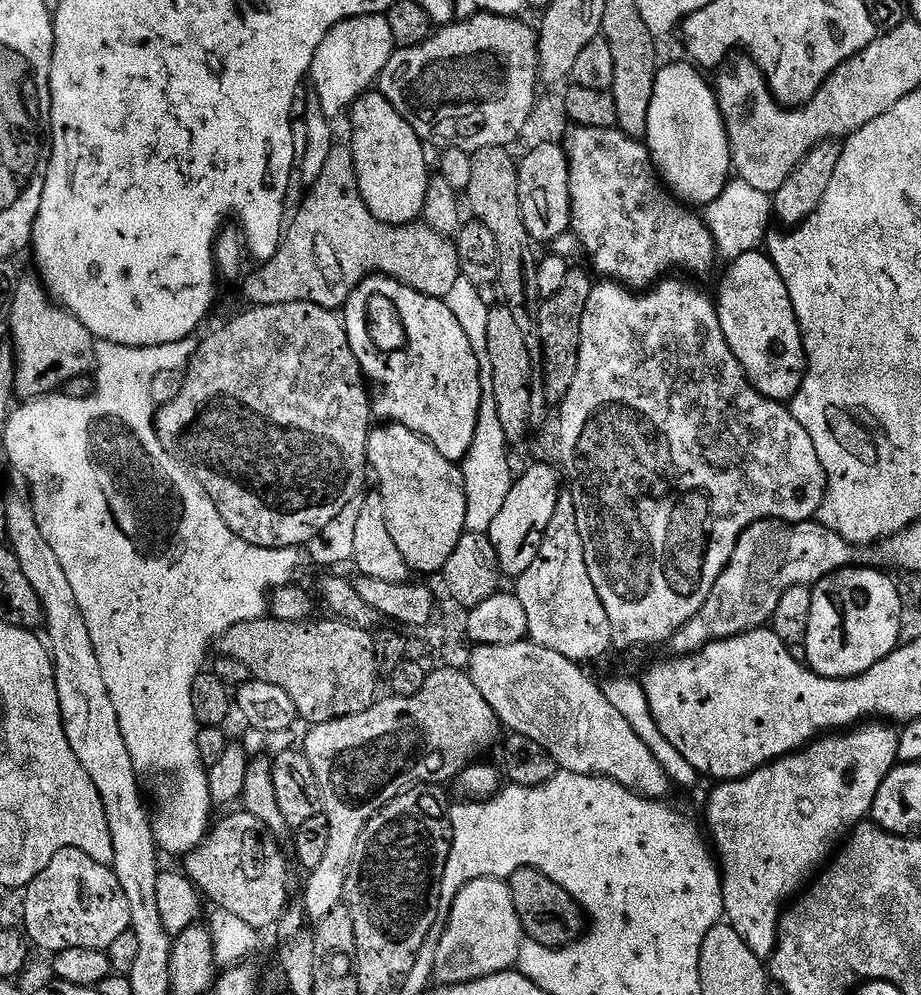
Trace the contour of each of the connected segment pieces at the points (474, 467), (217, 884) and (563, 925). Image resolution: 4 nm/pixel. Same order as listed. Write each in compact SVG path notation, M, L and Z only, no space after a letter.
M481 407L478 426L474 430L474 442L462 461L464 526L469 532L487 533L490 522L494 520L494 514L498 514L506 494L512 488L514 471L512 472L512 464L508 461L508 451L510 445L502 430L502 422L497 421L497 416L491 407Z
M237 810L229 814L225 820L217 819L214 827L205 836L198 847L183 857L182 868L189 880L200 889L205 897L213 900L215 907L228 911L237 918L242 918L246 926L255 930L263 930L279 925L284 909L289 907L288 900L288 860L280 849L275 835L269 832L268 825L263 824L254 814Z
M520 868L507 877L510 894L514 894L514 910L518 910L525 937L547 948L564 948L580 939L586 931L586 917L576 896L566 894L558 882L546 878L536 868Z

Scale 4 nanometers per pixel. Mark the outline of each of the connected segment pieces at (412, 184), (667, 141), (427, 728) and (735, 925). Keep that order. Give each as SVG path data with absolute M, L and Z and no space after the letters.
M369 90L356 99L350 109L352 140L350 151L356 163L356 177L362 198L374 214L387 224L411 224L421 219L430 179L428 160L424 157L425 141L386 102L378 90Z
M683 63L668 64L665 68L663 65L656 73L646 143L652 162L656 165L656 171L672 195L692 206L697 206L696 204L707 206L710 202L714 202L714 198L718 198L718 194L722 194L722 190L733 175L730 142L724 125L724 115L716 101L713 85L709 81L707 84L699 76L701 73L691 63Z
M437 667L436 672L429 671L425 678L425 685L418 694L413 697L398 697L396 695L389 695L389 700L383 698L377 699L366 710L362 710L353 716L347 716L341 720L331 720L325 724L313 724L307 729L308 737L304 740L302 751L304 757L310 762L310 770L314 770L314 778L320 787L320 798L322 801L322 814L330 822L330 843L326 846L326 858L322 858L322 863L318 866L318 870L314 870L307 877L308 885L304 888L304 904L302 903L302 912L309 921L318 922L322 918L326 918L326 914L330 914L330 910L334 910L334 906L342 903L344 898L344 891L346 890L346 878L348 877L348 867L354 858L354 846L358 842L358 838L362 834L364 827L374 819L377 814L384 807L389 804L394 798L398 798L407 788L413 786L444 786L444 783L455 781L456 775L461 770L467 768L469 763L477 759L476 756L482 752L488 752L492 747L499 745L502 740L502 725L500 719L496 717L496 712L490 706L490 702L486 698L482 698L478 686L474 686L472 677L468 675L467 671L450 669L444 667Z
M864 722L848 731L841 730L835 734L825 734L813 740L811 744L791 752L788 756L781 756L779 760L765 764L757 772L751 772L742 780L725 780L715 785L716 789L708 796L708 828L712 831L712 838L718 848L716 852L718 856L720 854L719 859L722 861L724 915L728 925L738 934L738 938L742 938L742 942L746 942L746 946L754 950L758 959L765 962L771 961L772 952L776 949L776 939L780 933L780 917L786 905L813 879L817 869L837 851L838 845L851 833L852 829L871 813L872 803L878 794L878 786L882 786L882 782L892 773L892 769L897 767L899 760L900 732L888 722Z

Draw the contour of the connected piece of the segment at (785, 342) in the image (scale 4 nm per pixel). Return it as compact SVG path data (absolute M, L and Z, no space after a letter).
M763 251L742 254L731 261L727 267L724 277L720 280L720 293L715 293L714 296L722 334L726 334L730 350L738 358L744 375L762 395L771 400L791 401L804 381L806 353L804 334L800 330L796 311L790 302L790 290L786 290L786 282L782 282L782 274L778 274L774 262Z

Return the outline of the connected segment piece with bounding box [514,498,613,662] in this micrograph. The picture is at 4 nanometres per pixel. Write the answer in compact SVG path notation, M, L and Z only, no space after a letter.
M564 498L557 503L553 517L549 520L548 529L544 531L538 554L534 562L530 562L530 570L522 573L515 584L514 595L526 609L528 636L538 646L546 646L557 654L562 654L562 658L570 658L577 662L596 660L599 656L606 655L608 648L613 647L610 618L606 618L602 598L598 598L598 590L594 590L594 582L590 582L590 570L586 570L582 534L578 534L578 522L571 499Z

